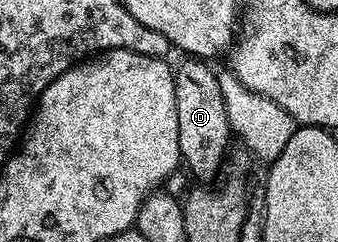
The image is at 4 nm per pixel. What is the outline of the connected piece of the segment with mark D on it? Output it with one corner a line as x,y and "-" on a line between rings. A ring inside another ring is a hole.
183,59
178,66
174,66
175,74
175,102
177,103
177,139
179,140
179,155
182,164
199,183
207,183
222,170
228,156
227,143
233,139
231,121
227,117
227,98
225,89
219,86
215,73
210,69
208,62
203,59

